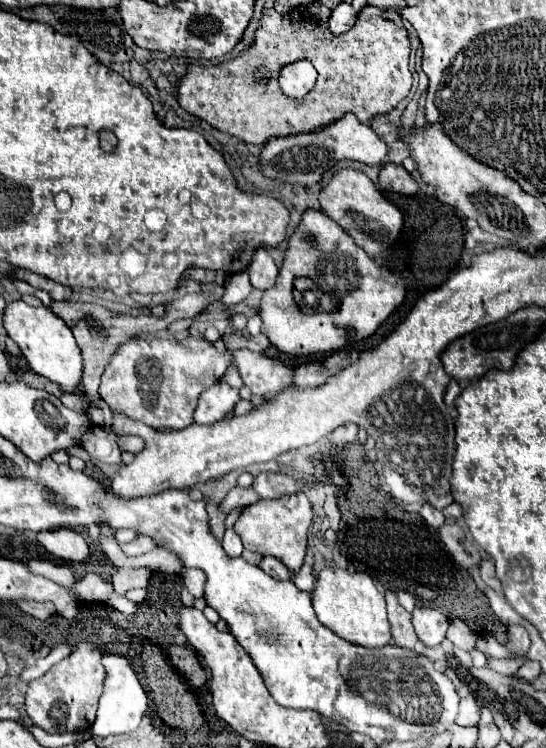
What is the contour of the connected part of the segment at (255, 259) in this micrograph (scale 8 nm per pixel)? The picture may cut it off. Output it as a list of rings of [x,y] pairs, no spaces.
[[[258,248],[252,256],[252,262],[248,264],[248,274],[250,274],[250,282],[254,288],[258,290],[268,290],[274,286],[278,268],[272,260],[272,256],[268,254],[266,248]]]

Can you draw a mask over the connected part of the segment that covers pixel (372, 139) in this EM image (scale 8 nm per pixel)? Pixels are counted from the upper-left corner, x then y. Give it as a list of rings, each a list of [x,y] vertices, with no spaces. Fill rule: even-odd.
[[[346,114],[334,124],[320,128],[318,132],[302,132],[268,140],[258,156],[258,168],[270,180],[278,180],[284,184],[314,186],[316,182],[320,182],[322,174],[328,168],[332,168],[338,160],[344,158],[358,160],[368,166],[376,166],[386,158],[386,144],[374,134],[370,126],[358,122],[354,114]]]

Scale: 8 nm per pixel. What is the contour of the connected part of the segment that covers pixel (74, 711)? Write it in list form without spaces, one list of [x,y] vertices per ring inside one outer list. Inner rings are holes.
[[[80,642],[72,648],[70,656],[52,666],[42,678],[28,684],[26,712],[34,726],[46,732],[86,732],[94,724],[98,696],[102,696],[102,684],[106,680],[106,668],[102,668],[102,648],[96,642]]]

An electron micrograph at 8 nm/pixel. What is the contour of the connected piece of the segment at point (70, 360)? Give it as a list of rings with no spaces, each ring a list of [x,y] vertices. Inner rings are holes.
[[[14,300],[4,310],[4,328],[8,336],[20,346],[22,354],[36,374],[58,382],[66,392],[74,392],[82,376],[82,356],[64,320],[58,320],[58,316],[54,316],[54,312],[50,312],[46,306],[34,308],[22,300]]]

